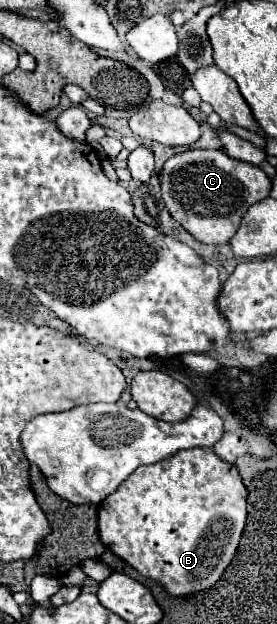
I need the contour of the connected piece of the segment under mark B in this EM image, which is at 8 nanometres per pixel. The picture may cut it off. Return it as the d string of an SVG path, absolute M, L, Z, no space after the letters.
M186 449L164 461L140 465L108 495L98 507L98 533L102 543L140 575L162 585L168 595L186 597L212 587L232 563L248 517L246 499L248 491L232 463L222 461L212 449Z

